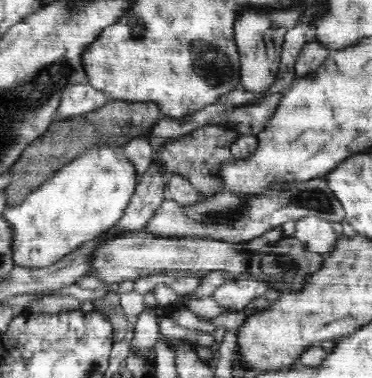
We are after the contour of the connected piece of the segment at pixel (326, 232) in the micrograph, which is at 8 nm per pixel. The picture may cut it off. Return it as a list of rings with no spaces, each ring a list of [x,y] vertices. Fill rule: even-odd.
[[[303,217],[296,221],[295,232],[292,236],[304,244],[308,252],[321,255],[331,254],[339,235],[333,230],[330,222],[319,217]]]

